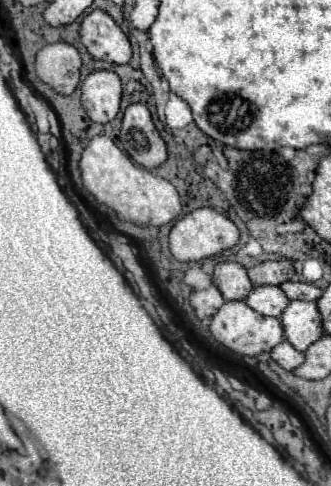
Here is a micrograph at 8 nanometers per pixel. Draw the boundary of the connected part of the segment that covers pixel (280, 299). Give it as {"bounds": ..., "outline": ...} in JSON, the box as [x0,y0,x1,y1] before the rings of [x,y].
{"bounds":[246,285,290,317],"outline":[[[264,285],[264,287],[256,287],[250,293],[250,297],[246,297],[246,303],[262,315],[280,317],[284,313],[284,309],[290,305],[290,299],[286,297],[286,293],[280,287]]]}

